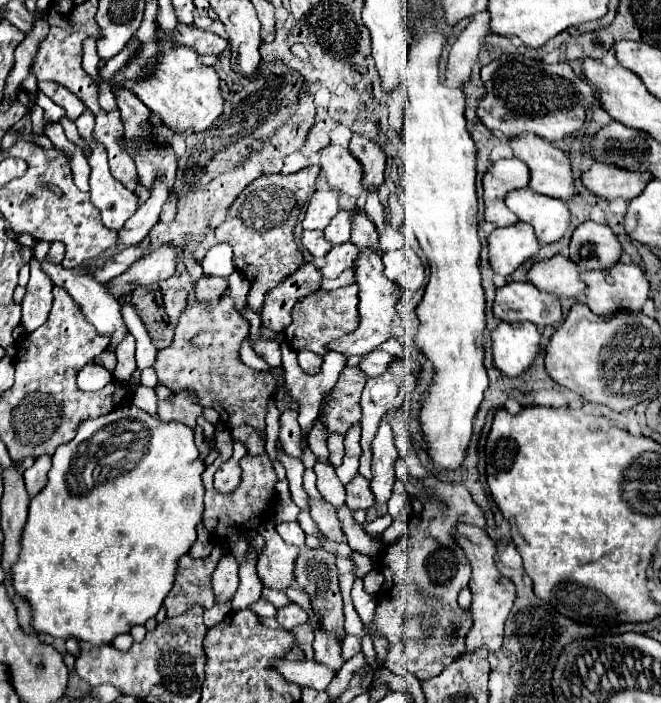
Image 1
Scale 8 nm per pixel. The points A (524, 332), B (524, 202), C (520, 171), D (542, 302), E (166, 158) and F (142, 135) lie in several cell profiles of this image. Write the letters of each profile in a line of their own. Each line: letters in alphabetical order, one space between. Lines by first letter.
A
B
C
D
E F

